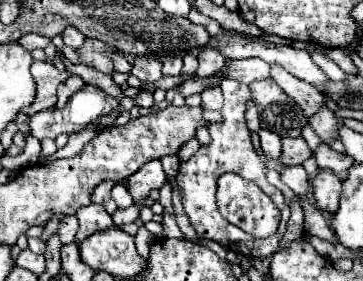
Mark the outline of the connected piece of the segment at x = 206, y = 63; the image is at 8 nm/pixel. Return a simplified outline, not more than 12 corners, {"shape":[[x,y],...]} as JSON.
{"shape":[[212,46],[198,50],[198,76],[214,76],[226,58]]}

